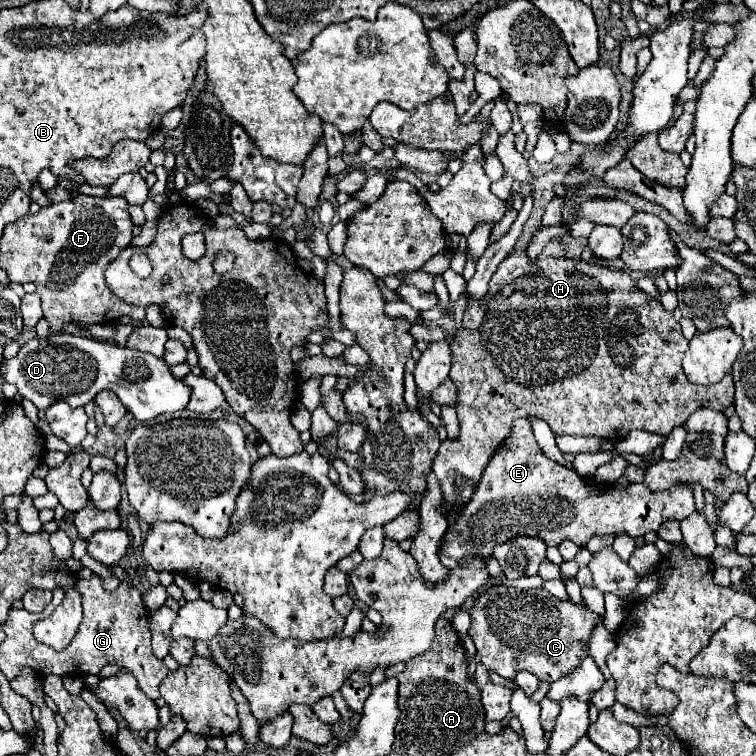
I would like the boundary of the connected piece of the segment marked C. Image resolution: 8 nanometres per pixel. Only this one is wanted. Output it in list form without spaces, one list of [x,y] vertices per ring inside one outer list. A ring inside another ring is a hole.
[[[491,586],[479,594],[469,614],[469,636],[477,648],[479,662],[507,680],[513,680],[521,670],[535,674],[541,682],[555,682],[571,674],[587,658],[585,646],[601,622],[589,608],[559,600],[543,588],[519,590],[513,586]]]

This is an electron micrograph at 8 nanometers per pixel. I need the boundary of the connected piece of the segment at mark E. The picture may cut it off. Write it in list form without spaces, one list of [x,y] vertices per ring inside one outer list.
[[[525,418],[513,422],[513,432],[505,442],[511,446],[511,450],[497,452],[489,460],[489,466],[483,472],[481,484],[477,486],[477,492],[459,512],[457,524],[453,524],[453,528],[447,532],[445,544],[441,546],[441,552],[445,556],[457,558],[457,560],[467,558],[467,556],[489,558],[497,544],[503,544],[505,540],[511,540],[515,536],[541,538],[547,546],[559,546],[563,540],[571,540],[577,546],[587,546],[589,538],[595,534],[627,532],[629,536],[637,538],[637,536],[645,536],[651,530],[659,530],[659,526],[667,520],[685,520],[695,510],[693,492],[687,484],[675,484],[663,492],[651,492],[645,484],[629,484],[627,488],[619,488],[611,484],[611,488],[605,486],[605,492],[597,490],[595,488],[597,484],[589,484],[571,468],[565,468],[557,464],[555,460],[549,460],[547,456],[543,456],[543,452],[539,450],[535,442],[531,422]]]

